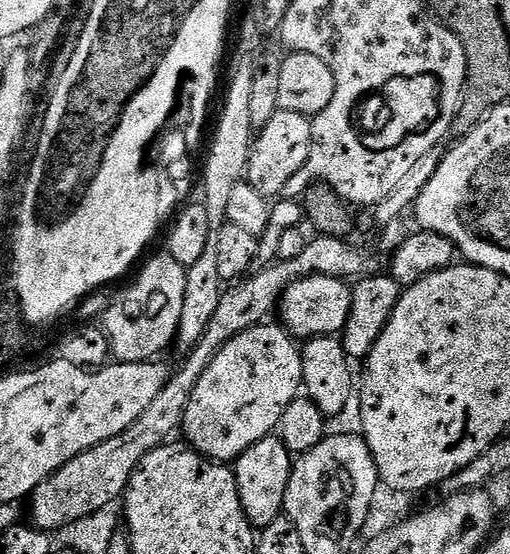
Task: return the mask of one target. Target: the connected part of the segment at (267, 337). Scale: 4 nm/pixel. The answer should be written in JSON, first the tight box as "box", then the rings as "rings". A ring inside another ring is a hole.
{"box":[182,322,303,462],"rings":[[[264,322],[256,324],[255,327],[239,332],[232,340],[223,346],[223,349],[213,358],[213,362],[209,364],[209,370],[205,370],[205,374],[201,374],[201,382],[197,384],[197,390],[193,390],[193,394],[189,398],[189,406],[183,415],[182,435],[187,435],[186,443],[194,448],[196,452],[207,457],[208,460],[216,462],[234,462],[238,460],[245,450],[249,450],[249,446],[253,446],[259,440],[272,435],[279,427],[279,419],[281,414],[285,414],[287,407],[296,400],[303,388],[303,353],[300,345],[296,343],[290,332],[278,323]]]}

